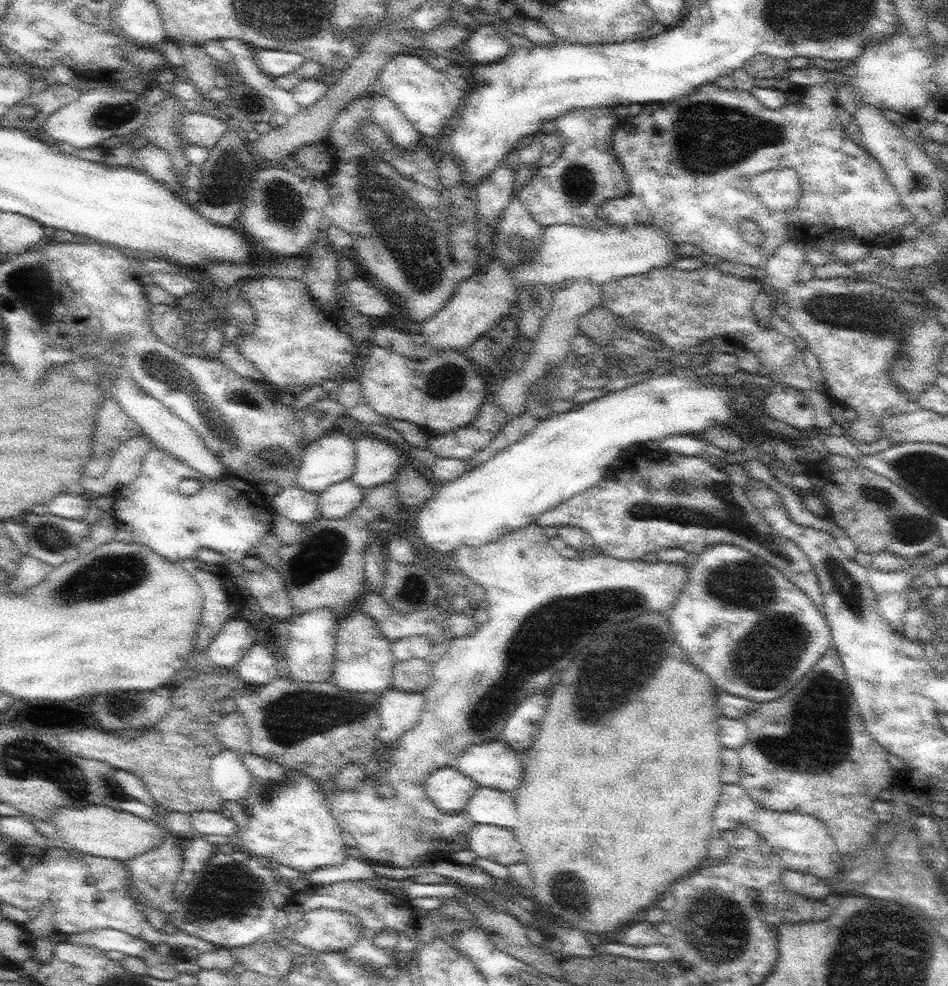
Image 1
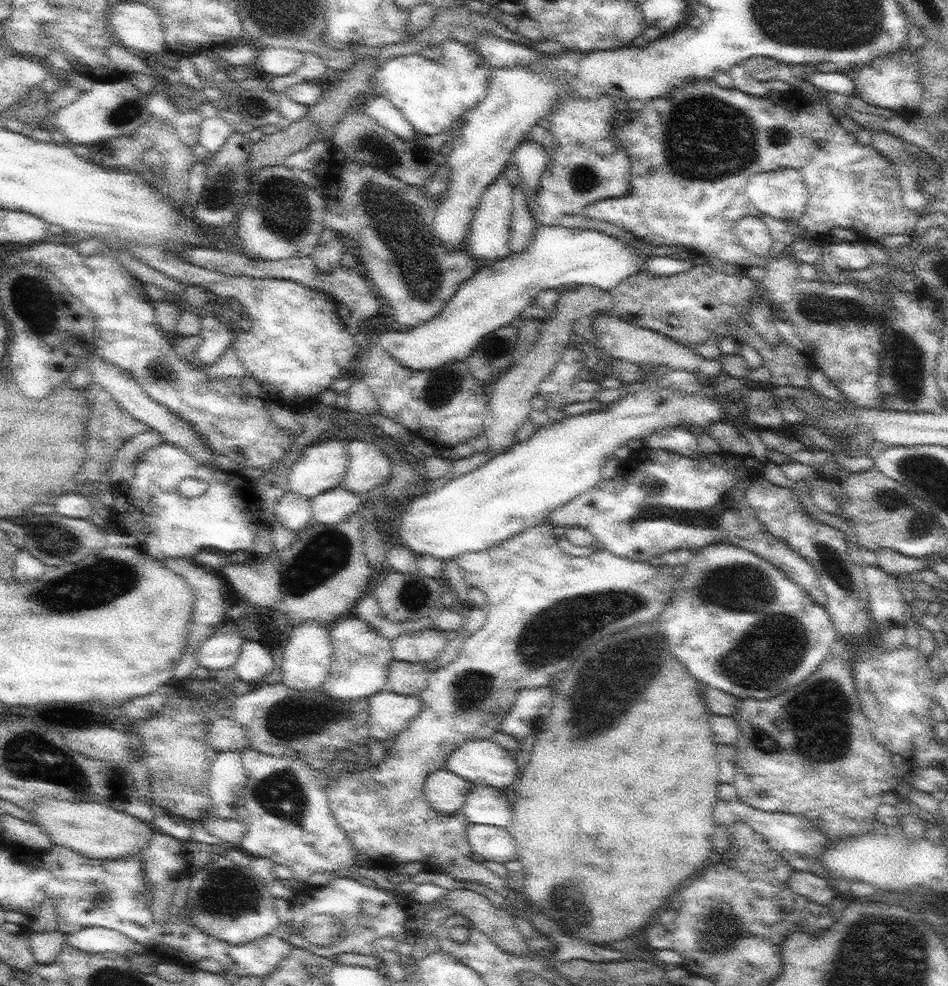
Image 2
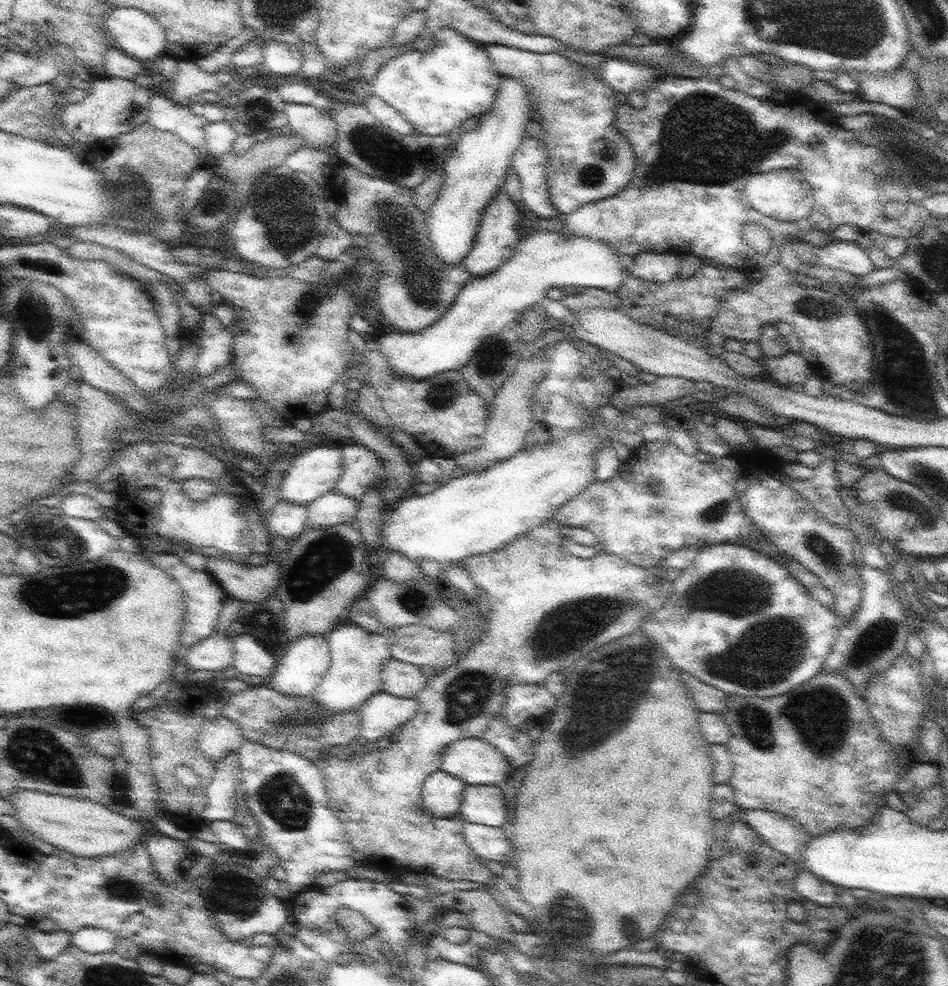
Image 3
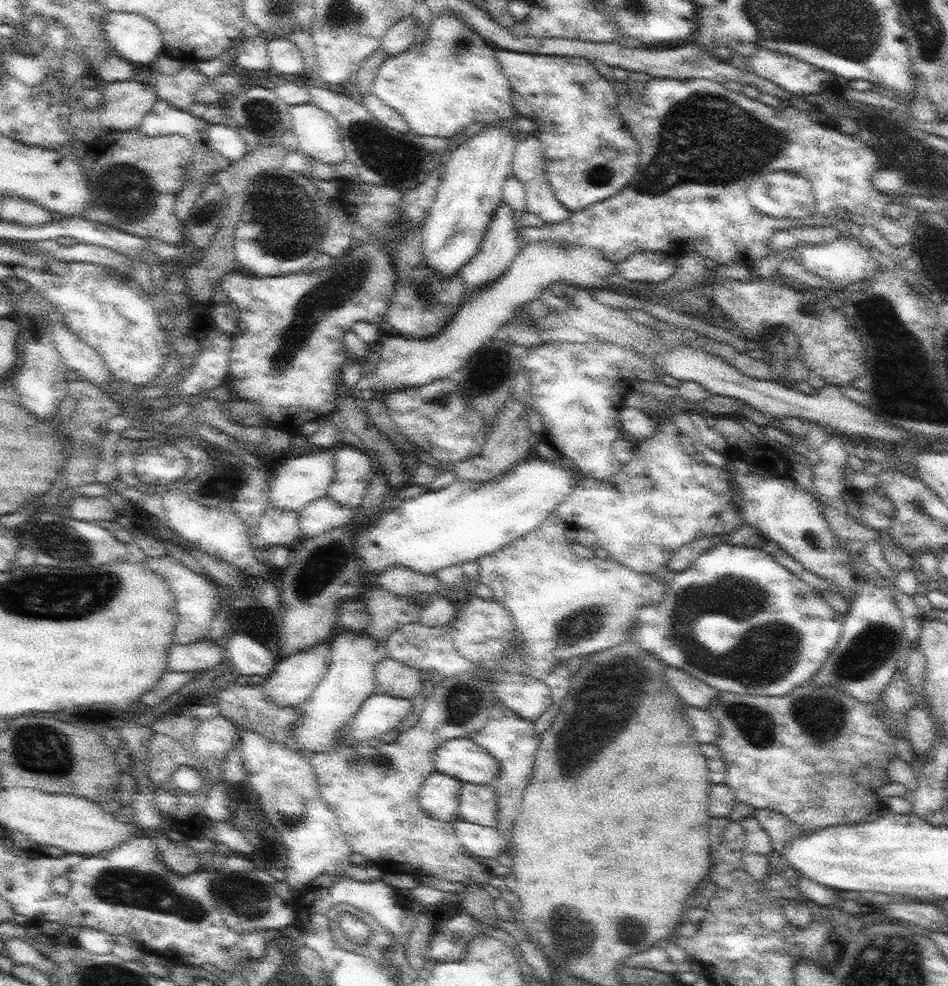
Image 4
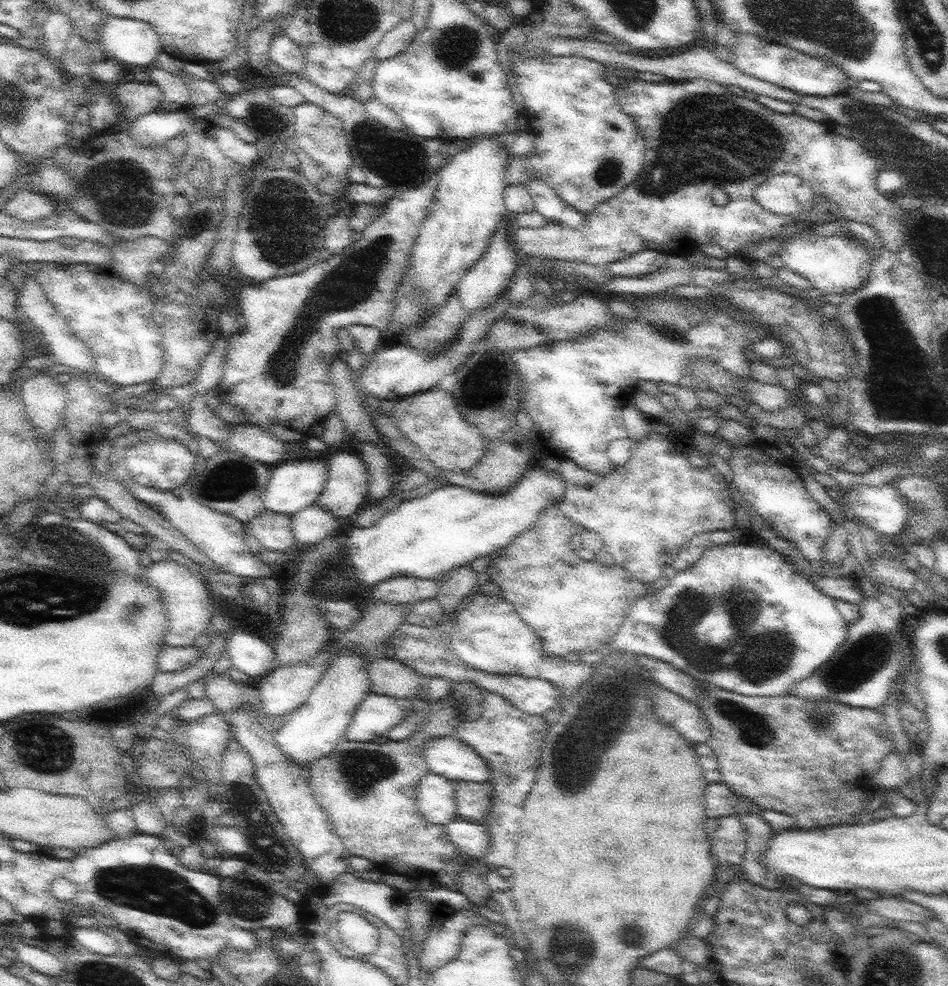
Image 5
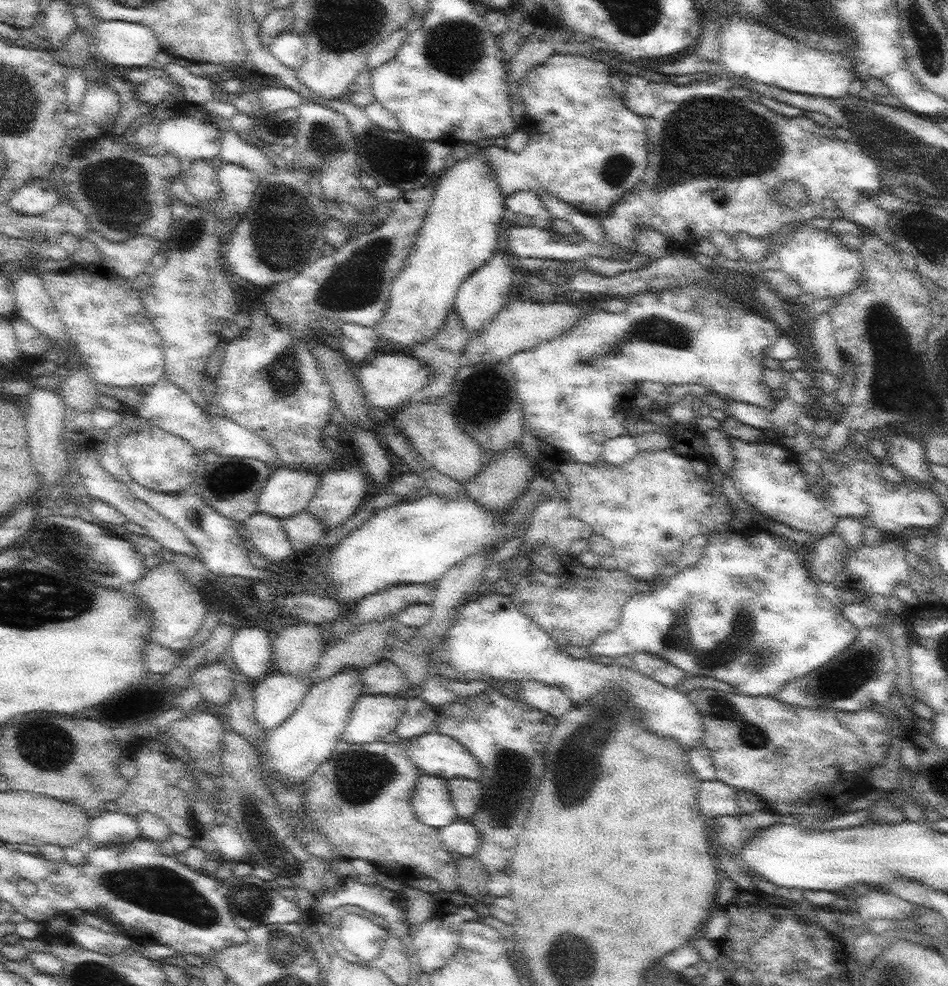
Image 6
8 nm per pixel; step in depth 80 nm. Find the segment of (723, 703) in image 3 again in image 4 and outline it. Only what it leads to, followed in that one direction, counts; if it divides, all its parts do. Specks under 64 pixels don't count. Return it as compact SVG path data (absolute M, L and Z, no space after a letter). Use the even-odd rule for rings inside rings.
M667 664L665 679L668 686L672 686L676 690L680 700L690 706L708 709L716 702L716 697L718 697L718 691L712 686L708 686L706 682L698 680L681 668L674 668Z

